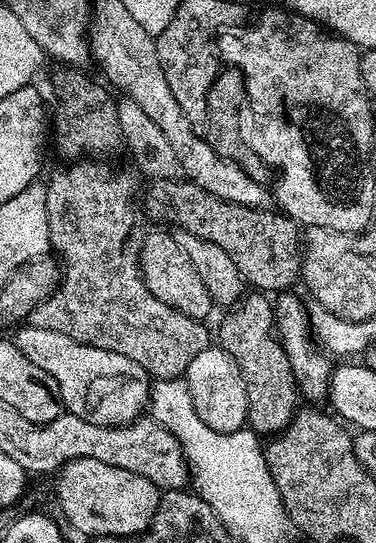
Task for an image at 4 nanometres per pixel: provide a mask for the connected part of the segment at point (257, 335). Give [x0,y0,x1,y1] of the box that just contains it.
[218,290,298,438]

